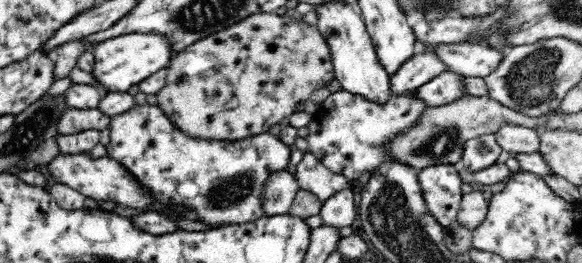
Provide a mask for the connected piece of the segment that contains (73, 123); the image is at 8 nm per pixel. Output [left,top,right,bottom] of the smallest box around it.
[57,108,110,135]

